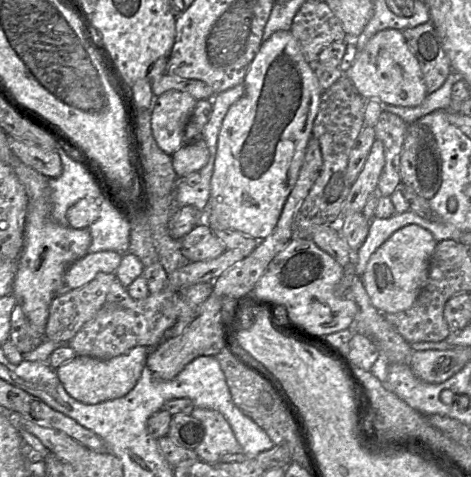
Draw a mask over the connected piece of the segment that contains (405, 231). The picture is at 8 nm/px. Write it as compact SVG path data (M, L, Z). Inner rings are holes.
M409 224L395 231L371 255L361 279L374 307L382 313L397 313L413 305L427 283L429 263L436 244L429 231Z

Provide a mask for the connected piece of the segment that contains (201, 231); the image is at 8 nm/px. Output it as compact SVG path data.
M199 222L181 239L182 253L190 262L215 259L226 248L206 222Z

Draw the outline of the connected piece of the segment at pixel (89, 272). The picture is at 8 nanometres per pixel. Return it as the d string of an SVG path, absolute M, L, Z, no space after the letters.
M110 250L87 253L67 268L63 287L79 288L92 281L99 273L115 273L121 259L122 254Z

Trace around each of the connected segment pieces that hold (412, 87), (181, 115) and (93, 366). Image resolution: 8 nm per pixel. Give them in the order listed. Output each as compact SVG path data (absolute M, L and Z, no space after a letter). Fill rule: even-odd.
M396 29L377 32L362 48L346 76L364 99L377 99L382 104L416 107L428 95L418 60L411 52L403 34Z
M177 90L157 97L151 114L152 134L166 154L172 155L184 144L184 130L196 102L191 94Z
M136 346L122 355L110 359L76 355L72 360L57 368L56 374L66 392L81 403L97 404L121 398L137 384L151 349L153 348Z

